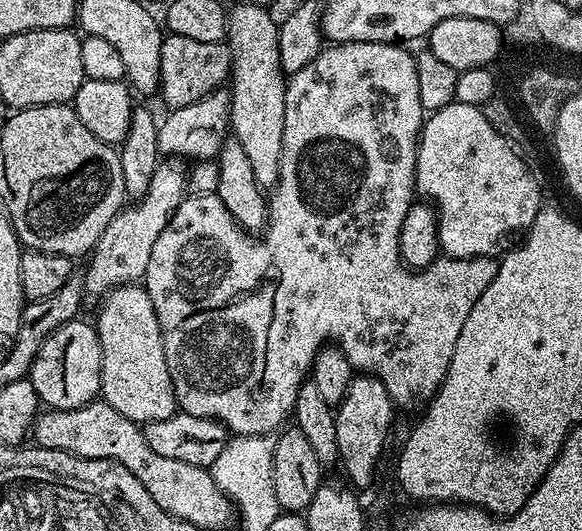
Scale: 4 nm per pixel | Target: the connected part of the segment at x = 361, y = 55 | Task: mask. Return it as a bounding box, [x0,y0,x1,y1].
[142,43,500,435]

